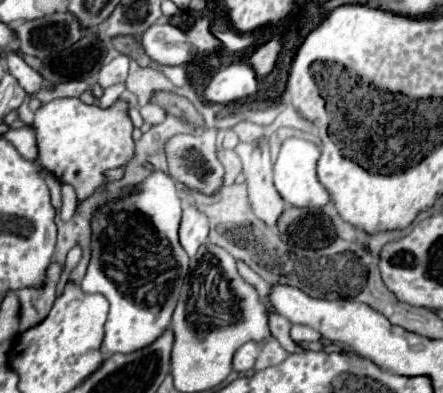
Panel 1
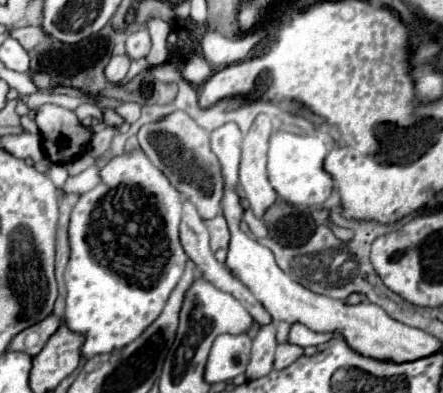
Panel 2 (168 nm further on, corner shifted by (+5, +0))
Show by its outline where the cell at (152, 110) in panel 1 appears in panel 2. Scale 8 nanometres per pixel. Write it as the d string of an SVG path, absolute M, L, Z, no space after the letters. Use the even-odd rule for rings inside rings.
M121 104L121 106L117 108L117 112L119 112L129 124L133 124L133 122L137 122L137 120L141 118L141 106L139 106L139 104Z

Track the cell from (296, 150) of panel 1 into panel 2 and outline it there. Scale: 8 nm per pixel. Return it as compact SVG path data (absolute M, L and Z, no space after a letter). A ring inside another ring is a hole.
M273 132L269 140L267 172L275 192L293 206L321 206L333 190L331 176L321 168L327 152L329 152L329 146L319 136Z

